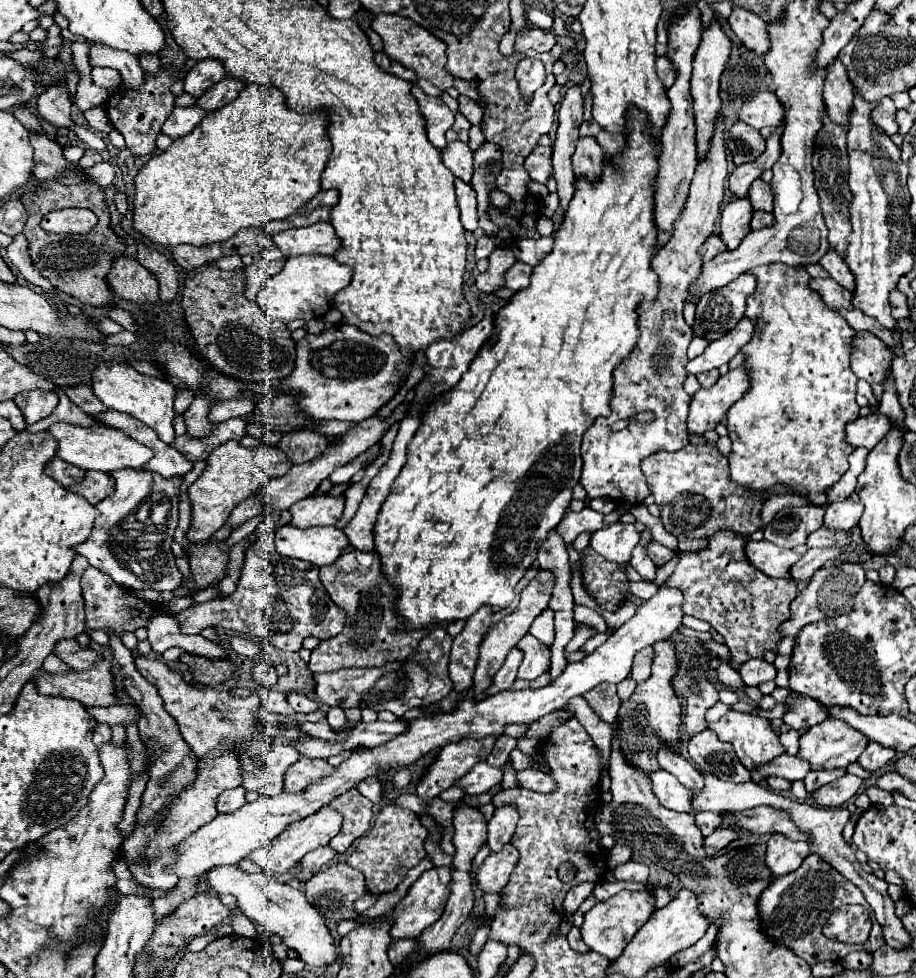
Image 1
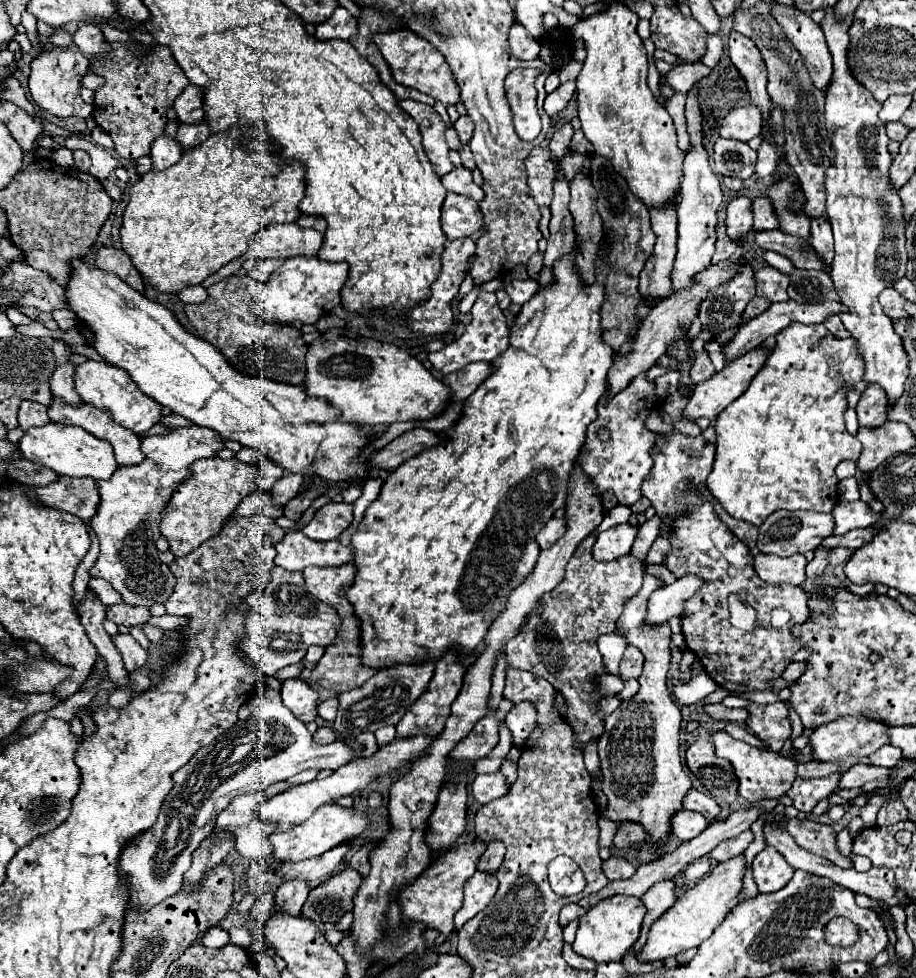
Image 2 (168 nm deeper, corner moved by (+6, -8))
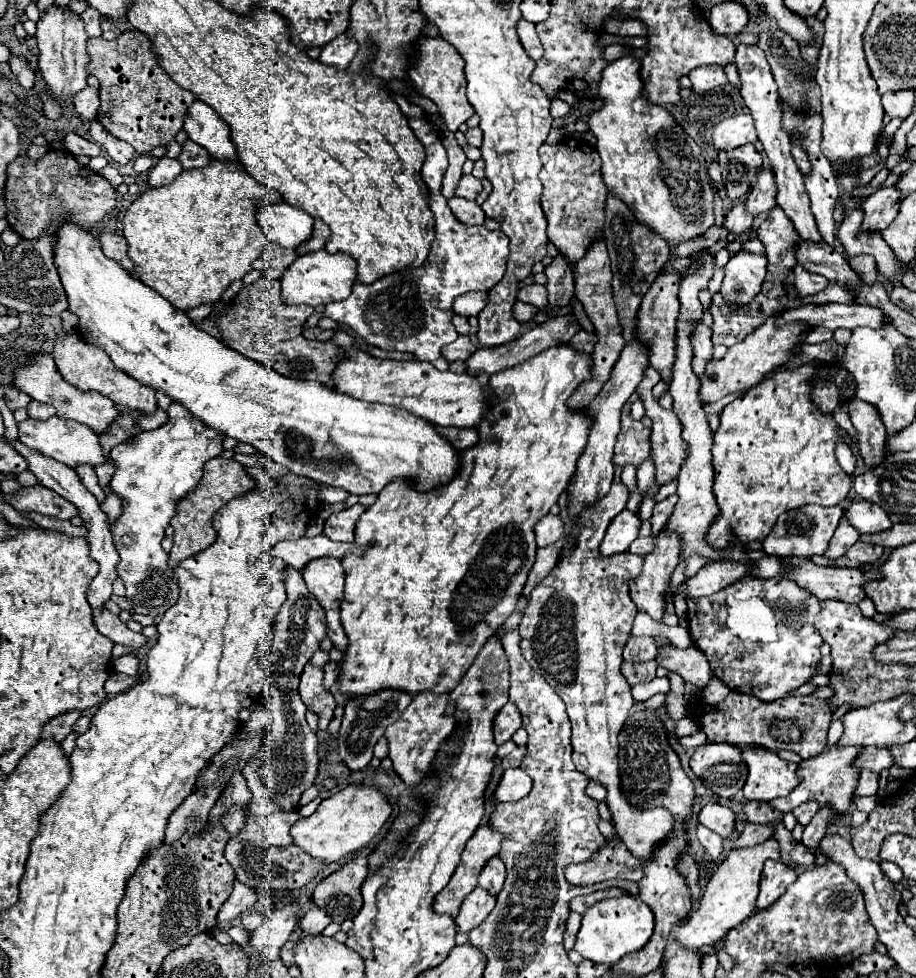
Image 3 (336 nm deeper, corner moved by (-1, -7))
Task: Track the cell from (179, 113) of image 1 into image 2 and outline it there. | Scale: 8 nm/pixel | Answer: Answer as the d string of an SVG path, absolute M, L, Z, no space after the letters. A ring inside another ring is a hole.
M160 135L154 143L152 143L152 153L150 153L150 159L154 163L154 169L162 171L170 165L174 165L178 159L182 157L182 147L180 147L180 141L170 137L170 135Z

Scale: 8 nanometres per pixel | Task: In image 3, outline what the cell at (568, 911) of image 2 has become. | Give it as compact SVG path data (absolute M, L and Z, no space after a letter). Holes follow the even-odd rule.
M571 912L569 920L567 920L567 932L565 932L565 950L567 950L567 952L575 946L575 938L577 938L579 926L581 926L581 914Z

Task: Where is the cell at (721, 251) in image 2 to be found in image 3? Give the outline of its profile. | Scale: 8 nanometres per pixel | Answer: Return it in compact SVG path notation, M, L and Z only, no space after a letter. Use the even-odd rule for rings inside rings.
M739 202L739 204L735 204L735 206L727 212L727 216L725 216L725 226L727 226L727 230L729 230L731 234L737 234L737 236L739 236L743 230L751 228L753 220L755 220L755 216L751 216L751 214L743 208L743 202Z

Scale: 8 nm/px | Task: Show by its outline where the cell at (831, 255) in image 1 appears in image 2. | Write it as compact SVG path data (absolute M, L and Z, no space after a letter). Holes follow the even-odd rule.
M812 219L812 247L828 269L832 267L832 229L826 219Z

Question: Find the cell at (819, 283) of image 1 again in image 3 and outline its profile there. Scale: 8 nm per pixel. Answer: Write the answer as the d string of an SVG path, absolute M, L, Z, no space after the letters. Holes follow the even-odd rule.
M797 264L793 268L793 274L795 274L795 288L799 292L799 298L805 298L805 296L811 296L811 294L817 294L821 292L823 288L827 288L829 280L819 276L819 274L813 274L813 272L807 272L801 264Z

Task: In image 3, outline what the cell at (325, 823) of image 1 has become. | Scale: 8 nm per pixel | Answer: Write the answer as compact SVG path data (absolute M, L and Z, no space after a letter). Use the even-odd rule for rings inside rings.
M349 784L325 798L319 808L309 816L301 818L291 826L293 842L313 858L325 860L325 864L337 862L349 852L357 852L367 846L381 830L393 808L387 794L373 784Z

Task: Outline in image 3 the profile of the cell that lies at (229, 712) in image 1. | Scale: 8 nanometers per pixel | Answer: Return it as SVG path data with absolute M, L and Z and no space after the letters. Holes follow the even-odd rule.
M99 608L99 610L93 610L93 622L95 622L95 628L111 638L115 644L123 644L123 646L131 646L131 648L141 648L147 638L137 634L137 632L131 632L121 620L117 614L109 612L107 608Z

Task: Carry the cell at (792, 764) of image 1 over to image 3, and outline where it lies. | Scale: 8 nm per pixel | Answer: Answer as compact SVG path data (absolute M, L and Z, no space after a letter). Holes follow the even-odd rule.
M879 746L865 748L863 756L859 756L857 762L859 762L859 770L867 768L867 770L873 770L873 772L881 772L881 770L887 770L887 768L893 766L889 748L879 748Z

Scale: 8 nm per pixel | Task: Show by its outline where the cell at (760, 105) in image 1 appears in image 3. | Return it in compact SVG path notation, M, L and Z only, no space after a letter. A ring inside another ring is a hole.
M749 114L731 116L719 122L713 130L713 144L717 150L737 148L755 140L757 140L757 132L753 126L753 118Z

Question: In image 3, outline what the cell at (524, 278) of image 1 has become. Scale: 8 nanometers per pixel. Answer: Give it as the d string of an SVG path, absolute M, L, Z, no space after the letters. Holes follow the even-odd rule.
M529 284L529 286L523 286L519 290L519 296L517 298L521 302L525 302L525 304L543 308L543 306L547 306L547 288L541 286L541 284Z

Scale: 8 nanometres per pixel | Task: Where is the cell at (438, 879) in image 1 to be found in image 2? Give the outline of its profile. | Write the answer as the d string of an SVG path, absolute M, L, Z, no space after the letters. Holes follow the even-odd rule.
M466 843L454 851L442 853L438 859L430 863L430 867L400 893L400 909L402 917L410 923L424 923L430 929L438 929L444 937L448 937L454 929L454 915L462 905L462 889L464 883L476 873L476 861L484 853L484 843Z

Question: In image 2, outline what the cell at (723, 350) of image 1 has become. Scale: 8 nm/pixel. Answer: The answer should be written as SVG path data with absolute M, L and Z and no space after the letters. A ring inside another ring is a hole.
M796 301L772 303L764 313L760 313L760 315L756 315L756 317L752 317L750 321L746 321L746 323L740 325L740 329L736 331L734 341L728 343L728 345L722 345L722 355L724 355L726 361L734 361L734 359L742 357L744 353L756 349L756 347L758 347L764 339L768 339L770 335L776 335L778 331L782 331L784 327L788 327L792 321L800 321L800 323L806 323L806 325L810 325L810 323L822 323L828 315L836 315L836 313L842 313L842 311L844 311L844 305L834 303L834 301L828 301L828 303L824 303L824 305L808 305L808 303L806 303L806 305L800 305L800 303L796 303Z

